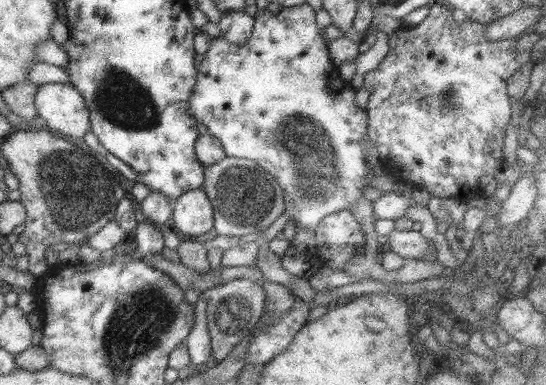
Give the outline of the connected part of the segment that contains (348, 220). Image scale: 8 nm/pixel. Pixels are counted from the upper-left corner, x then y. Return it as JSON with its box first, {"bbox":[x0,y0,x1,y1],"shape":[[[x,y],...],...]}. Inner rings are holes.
{"bbox":[309,210,366,261],"shape":[[[341,210],[326,215],[314,227],[315,249],[309,258],[317,261],[317,244],[335,247],[359,247],[365,245],[366,235],[349,210]]]}

